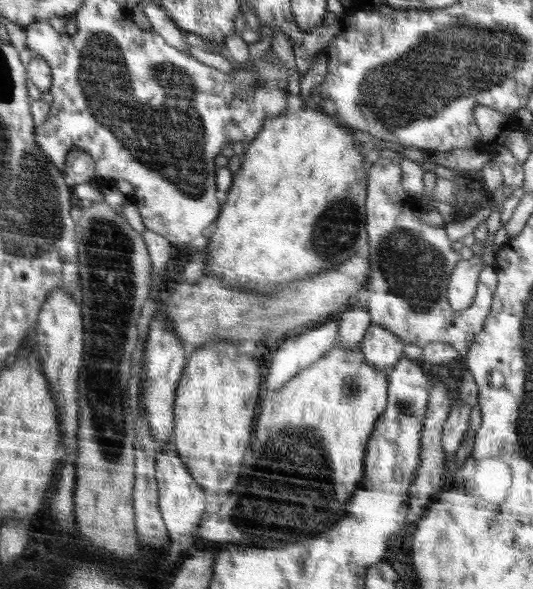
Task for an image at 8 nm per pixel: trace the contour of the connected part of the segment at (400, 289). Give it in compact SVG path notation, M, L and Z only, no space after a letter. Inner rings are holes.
M379 158L372 163L368 174L369 193L367 194L367 231L370 231L368 258L371 259L371 277L368 283L368 312L373 324L390 329L405 344L417 344L422 349L431 342L450 343L460 357L466 357L474 338L483 329L493 305L497 281L491 281L491 266L481 269L477 279L477 289L473 305L467 310L457 310L450 306L449 296L445 295L450 285L450 277L455 266L462 261L453 253L444 227L427 225L415 217L413 201L407 201L409 195L401 187L401 166L397 161Z

